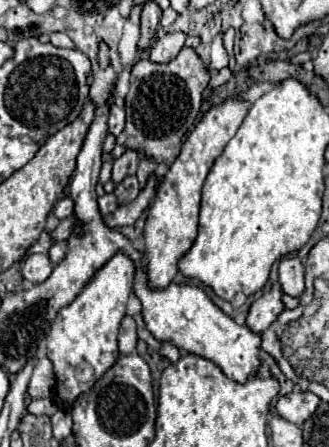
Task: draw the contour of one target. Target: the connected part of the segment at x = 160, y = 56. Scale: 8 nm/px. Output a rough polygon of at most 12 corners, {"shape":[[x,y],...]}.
{"shape":[[164,34],[150,48],[150,60],[166,64],[178,56],[186,36]]}

